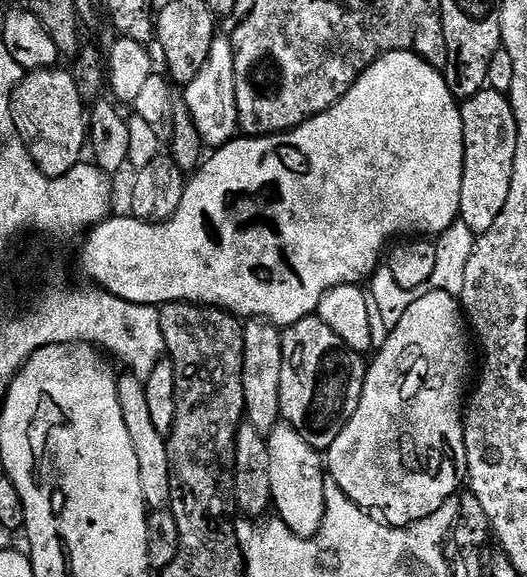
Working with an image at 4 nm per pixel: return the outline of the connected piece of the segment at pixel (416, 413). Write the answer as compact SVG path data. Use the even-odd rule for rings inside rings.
M440 290L408 307L399 325L390 330L384 347L377 350L374 361L372 357L369 362L356 415L348 419L344 431L336 435L336 443L332 443L324 457L328 476L340 483L340 491L344 491L352 503L381 515L391 525L405 527L447 508L449 501L446 500L463 488L467 480L464 398L472 381L470 341L472 345L459 298Z

